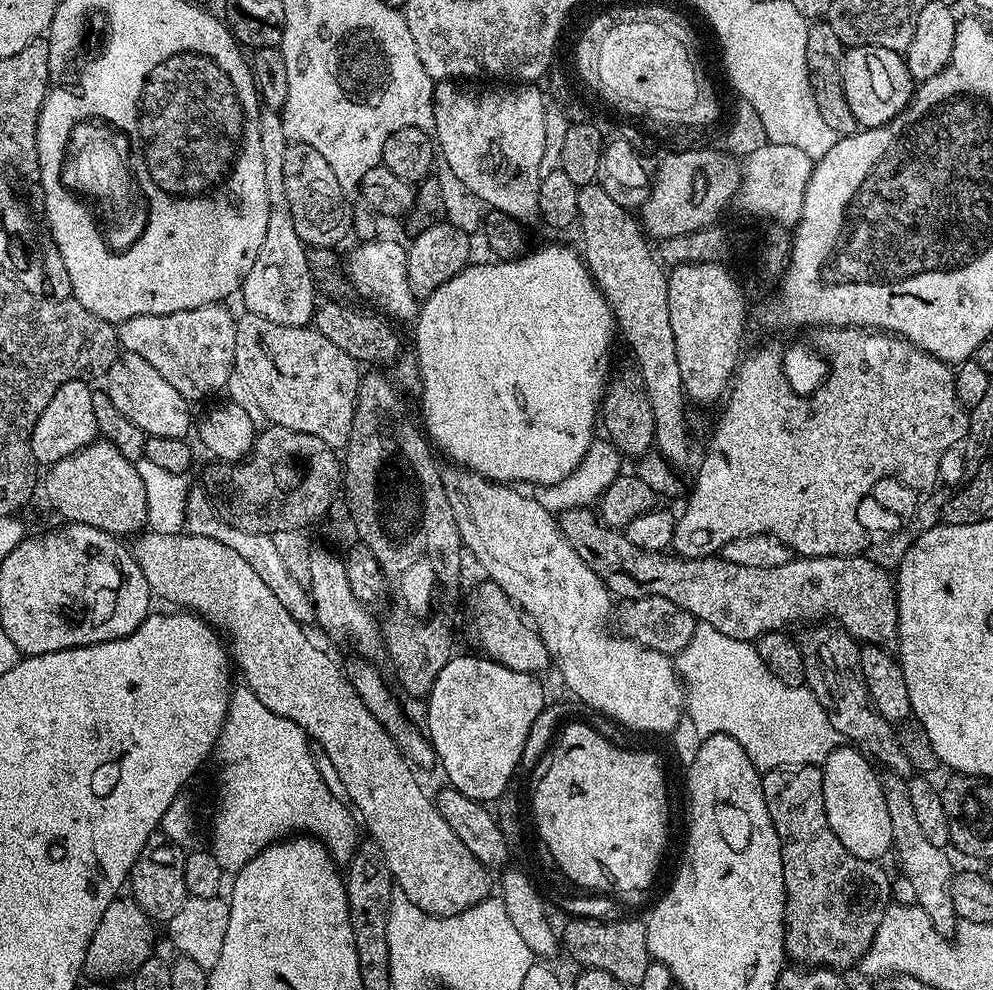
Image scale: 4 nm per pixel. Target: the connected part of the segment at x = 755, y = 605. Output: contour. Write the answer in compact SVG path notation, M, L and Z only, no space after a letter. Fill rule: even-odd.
M591 507L572 508L559 517L564 537L574 546L578 558L600 575L613 597L621 601L638 598L670 598L674 606L682 606L699 623L714 626L726 634L726 638L751 640L753 642L768 632L787 629L787 624L810 622L835 622L857 642L892 646L898 640L898 602L896 582L889 569L878 566L867 555L855 556L805 556L793 558L782 566L738 566L716 556L699 556L693 560L675 554L638 550L623 531L610 528Z

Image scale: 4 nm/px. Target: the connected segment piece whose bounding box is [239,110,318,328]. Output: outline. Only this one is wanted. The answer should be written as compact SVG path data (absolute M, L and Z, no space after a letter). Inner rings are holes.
M264 110L260 113L258 138L262 138L262 159L266 173L266 202L270 202L270 214L266 221L266 238L262 241L262 250L258 250L258 258L254 266L250 266L250 274L246 274L240 286L239 295L244 296L244 308L258 314L262 318L270 318L270 322L278 322L278 326L298 326L307 328L313 323L318 299L316 300L316 284L312 267L308 265L309 249L298 238L298 230L294 230L294 217L290 214L290 202L286 202L286 182L282 182L284 161L289 140L286 138L284 121L276 110Z

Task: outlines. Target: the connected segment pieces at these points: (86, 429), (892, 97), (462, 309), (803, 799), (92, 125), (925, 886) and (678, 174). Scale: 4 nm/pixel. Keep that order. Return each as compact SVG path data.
M75 380L66 382L54 390L54 398L46 402L46 410L34 422L32 435L32 453L37 465L51 466L62 462L62 458L70 458L78 450L90 446L98 439L98 422L94 419L94 388L89 381Z
M882 46L848 48L840 64L840 81L846 94L846 102L850 104L850 114L854 114L861 129L889 124L908 104L914 91L914 81L908 73L903 55Z
M548 244L545 248L540 248L536 253L517 256L516 259L507 262L491 262L492 264L476 264L469 263L468 267L464 268L454 278L450 278L444 284L438 284L433 287L432 291L423 297L420 304L420 314L414 321L416 327L416 368L420 371L420 384L424 389L420 392L420 412L424 415L424 424L422 423L423 431L426 433L427 439L434 442L435 447L445 452L450 459L454 460L461 469L476 473L477 476L485 476L487 480L499 482L506 485L511 485L513 482L532 483L533 480L560 480L560 476L565 476L568 468L573 466L578 467L576 460L581 460L585 456L584 444L588 439L595 437L598 432L598 413L602 408L602 401L606 391L606 385L610 380L610 371L608 372L608 355L612 352L612 339L618 336L618 325L616 317L612 314L612 307L608 304L607 298L596 287L596 281L593 280L591 272L588 270L588 265L584 263L581 253L576 252L572 248L563 248L560 244Z
M819 767L775 768L763 773L760 785L762 786L762 794L766 798L766 806L770 810L770 818L774 822L774 830L778 830L780 849L782 850L782 870L784 871L784 951L787 959L796 966L830 968L833 970L845 970L844 968L850 967L851 964L852 967L859 965L860 959L864 957L866 950L874 942L874 934L878 930L878 922L882 922L882 914L886 914L890 903L888 895L892 892L892 884L888 881L887 874L879 868L881 865L877 861L863 860L854 854L850 854L850 850L846 850L846 846L842 846L842 842L838 842L834 830L830 830L828 819L826 818L826 806L824 805L824 773Z
M93 119L76 124L68 139L60 177L68 190L81 197L96 217L104 249L110 258L127 255L136 248L142 230L146 230L148 201L132 175L128 140L122 133Z
M888 774L883 777L884 797L886 798L886 811L890 814L890 830L892 831L892 848L894 856L900 859L900 868L912 887L915 903L920 905L926 914L930 914L930 922L936 931L941 934L953 933L958 923L954 910L954 902L950 902L949 886L952 884L954 867L948 861L948 852L943 848L934 846L924 836L920 823L914 815L914 805L910 802L908 780L900 776Z
M688 148L685 152L672 152L661 158L660 165L654 168L652 187L644 207L638 212L638 219L649 237L657 241L669 240L675 236L696 232L699 228L706 228L717 223L721 219L720 211L731 200L733 203L737 199L742 179L741 161L731 152L717 148Z

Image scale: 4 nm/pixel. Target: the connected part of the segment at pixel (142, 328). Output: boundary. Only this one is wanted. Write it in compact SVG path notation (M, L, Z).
M223 303L207 304L206 306L198 306L197 308L191 308L190 310L178 310L178 314L158 314L157 316L135 316L129 320L124 321L119 325L118 335L120 337L120 347L124 352L133 352L138 354L139 357L146 359L150 362L151 366L154 366L166 381L170 382L171 386L174 386L178 390L179 394L182 394L182 398L189 402L195 402L195 400L204 400L207 396L212 396L215 392L220 392L228 384L228 379L233 379L234 369L236 366L236 359L234 358L234 342L236 341L236 316L230 309L224 308Z

